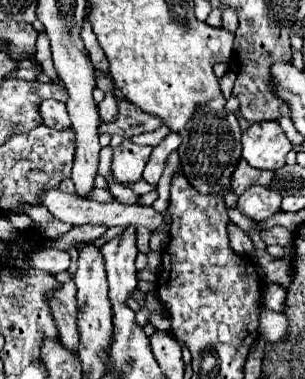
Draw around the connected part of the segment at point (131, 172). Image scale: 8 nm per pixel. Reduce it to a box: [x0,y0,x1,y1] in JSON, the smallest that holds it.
[113,140,151,184]

